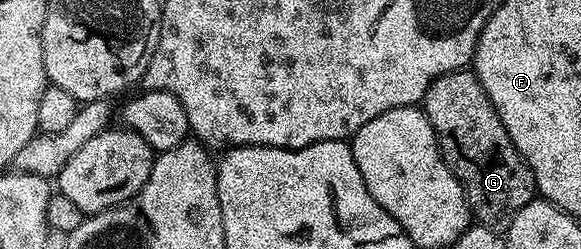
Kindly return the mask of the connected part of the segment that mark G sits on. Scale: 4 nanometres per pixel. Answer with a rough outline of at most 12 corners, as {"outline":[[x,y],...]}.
{"outline":[[476,75],[423,111],[476,223],[509,229],[538,195]]}

